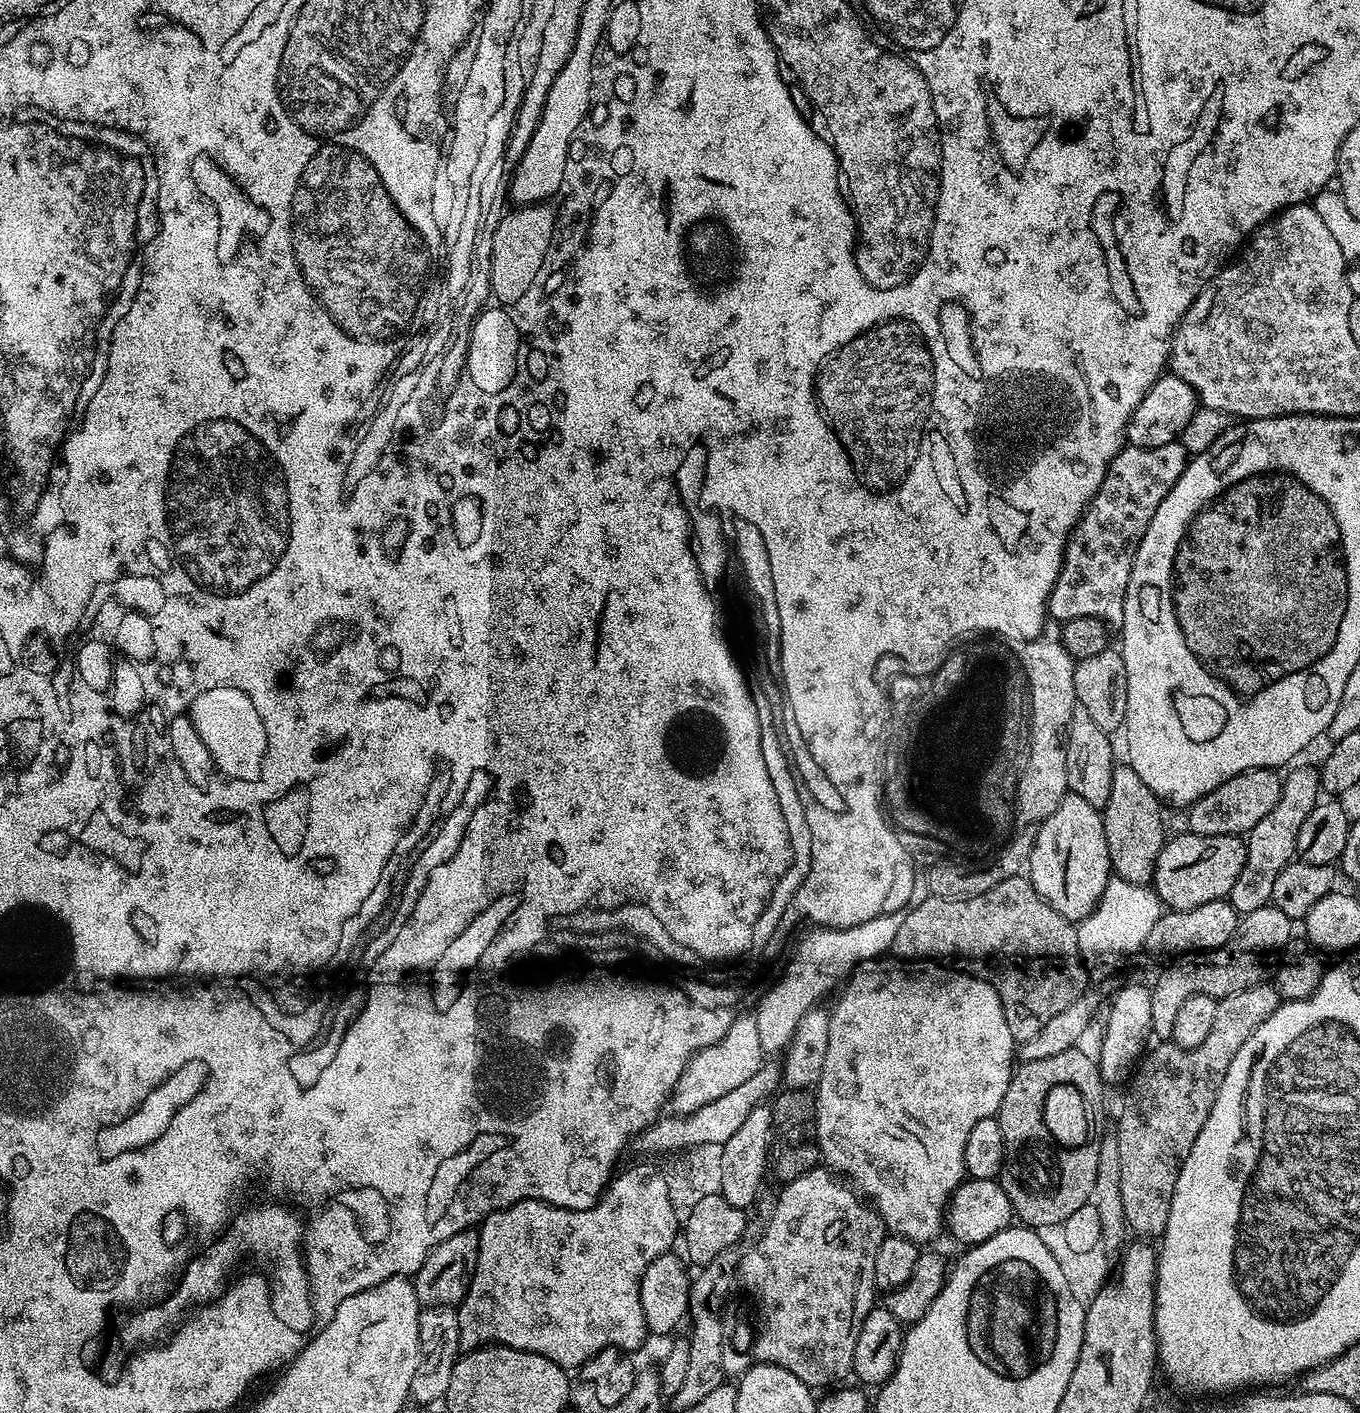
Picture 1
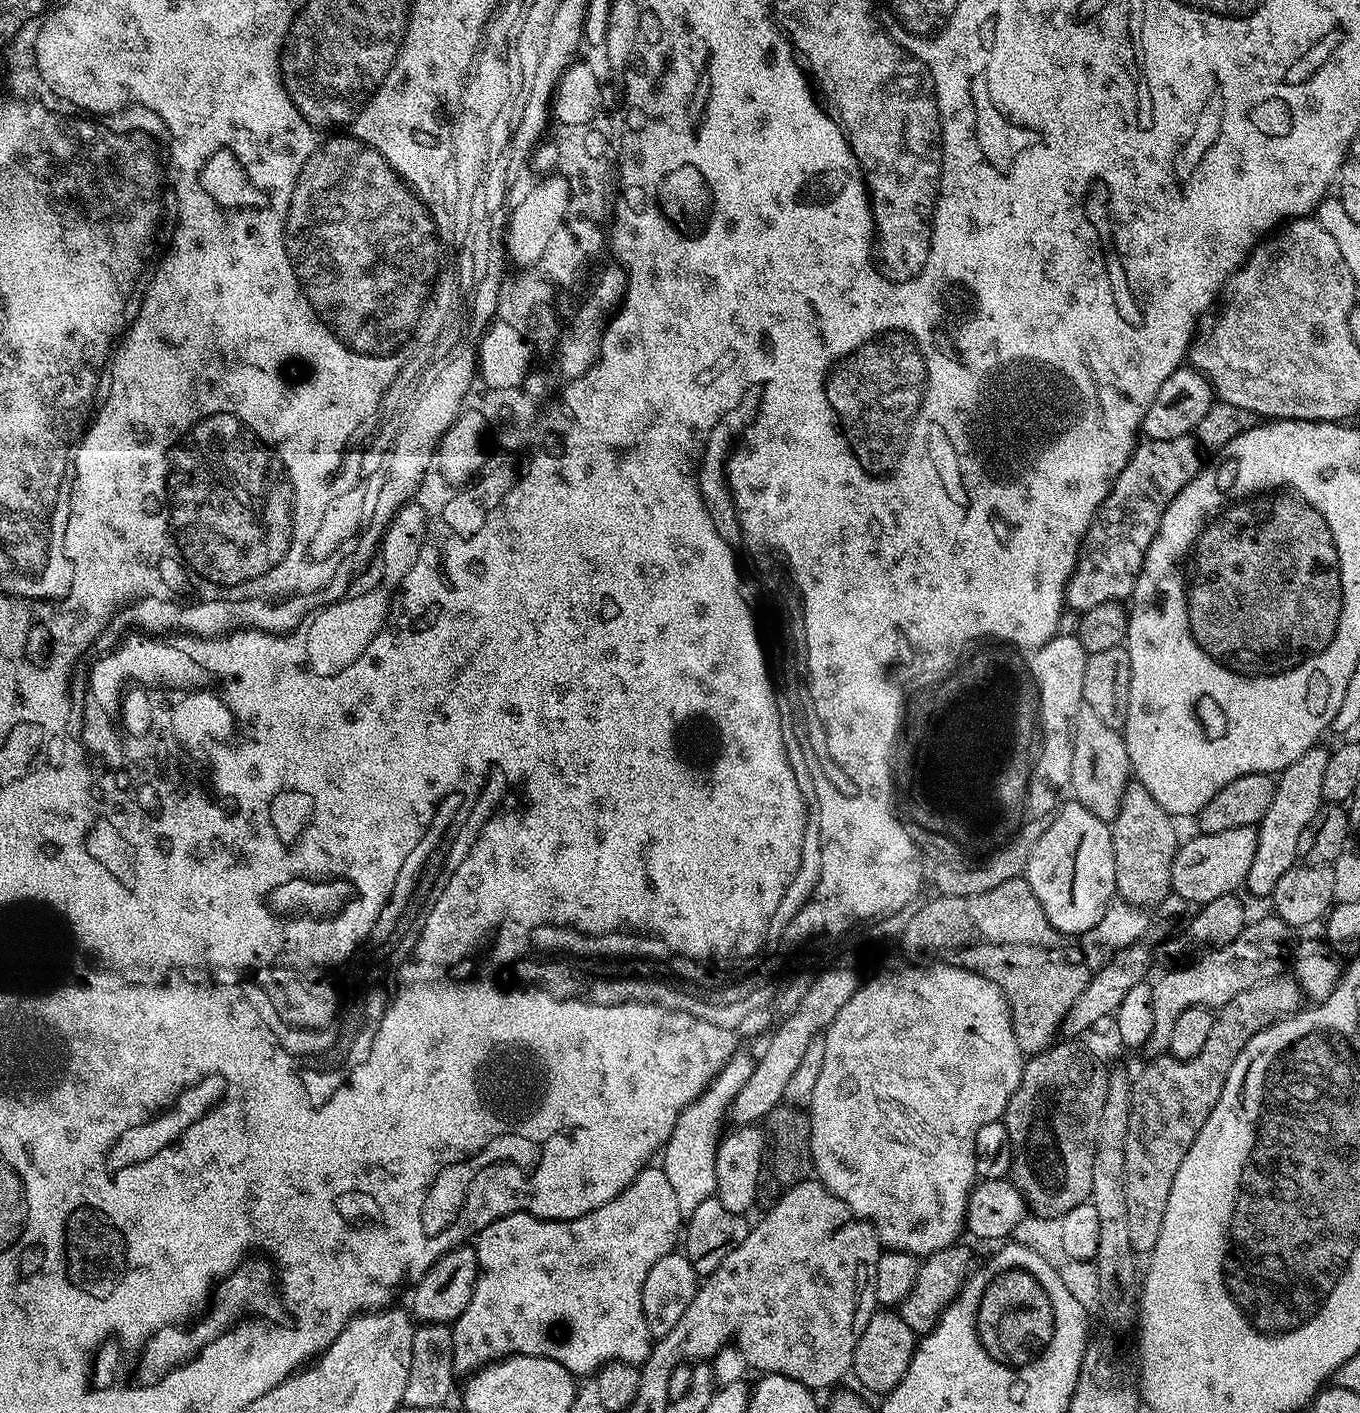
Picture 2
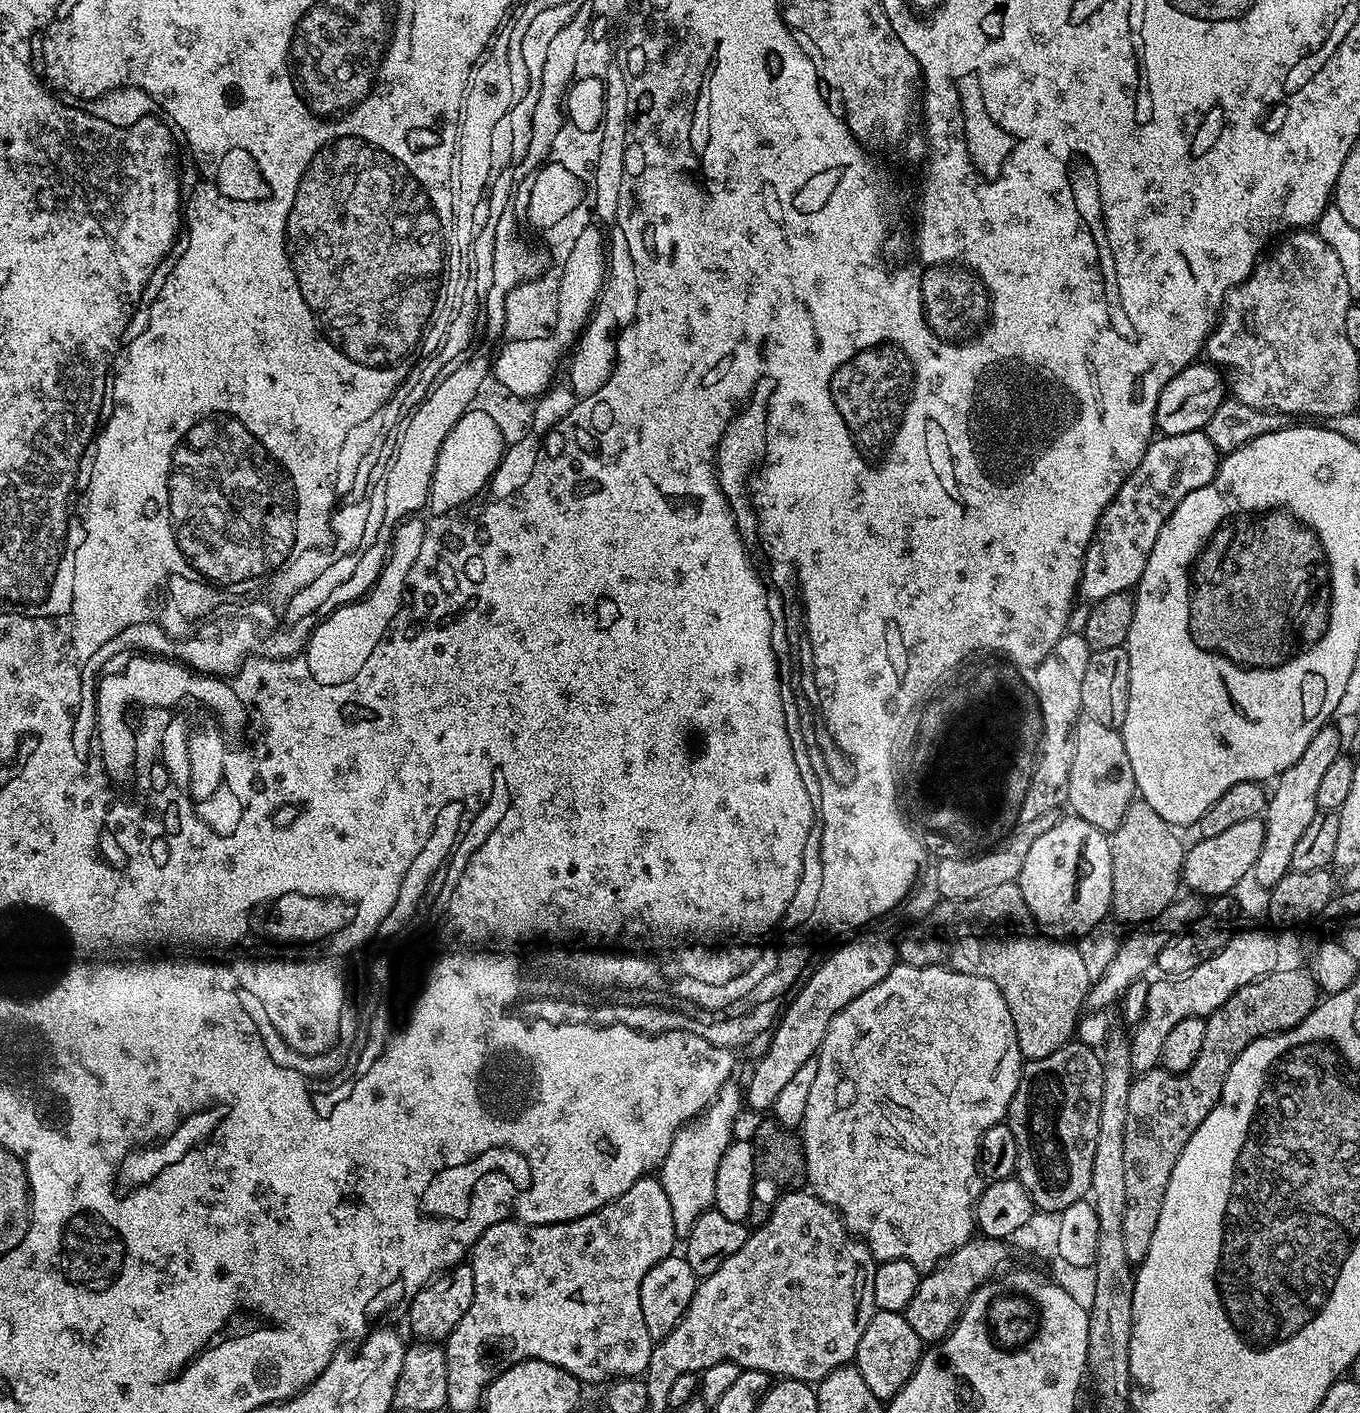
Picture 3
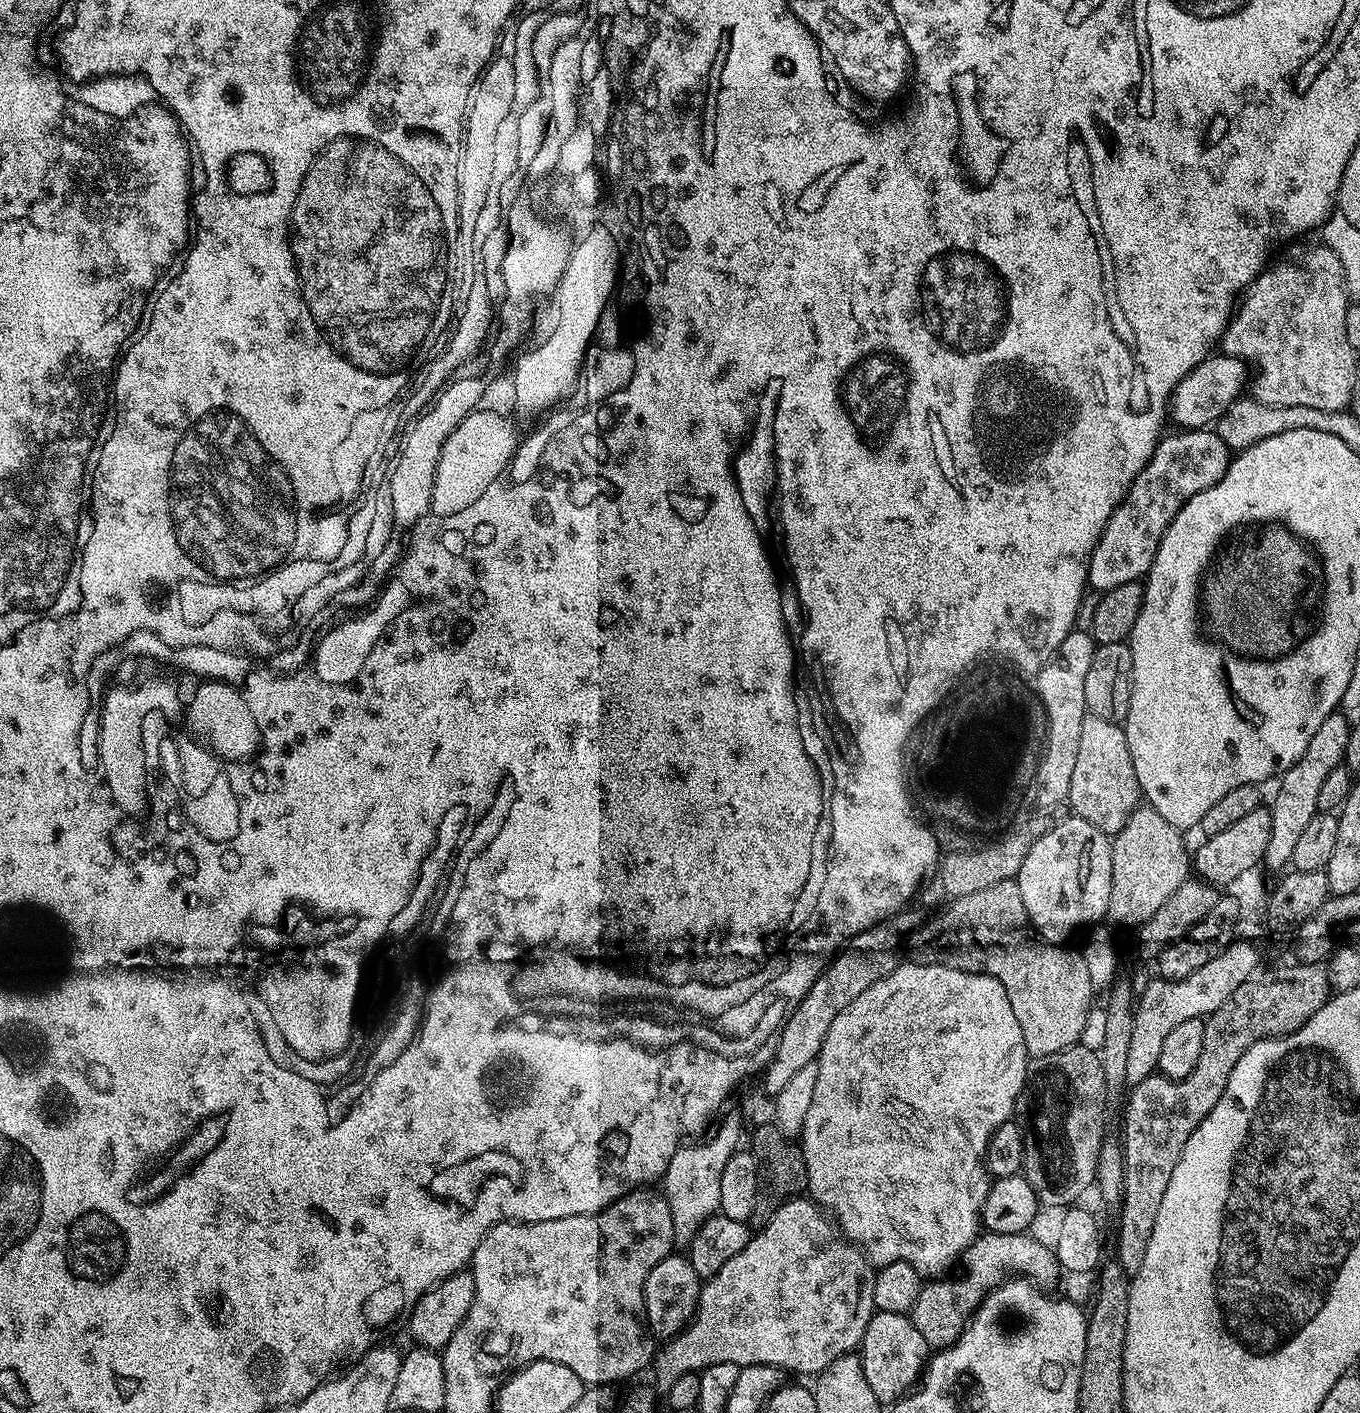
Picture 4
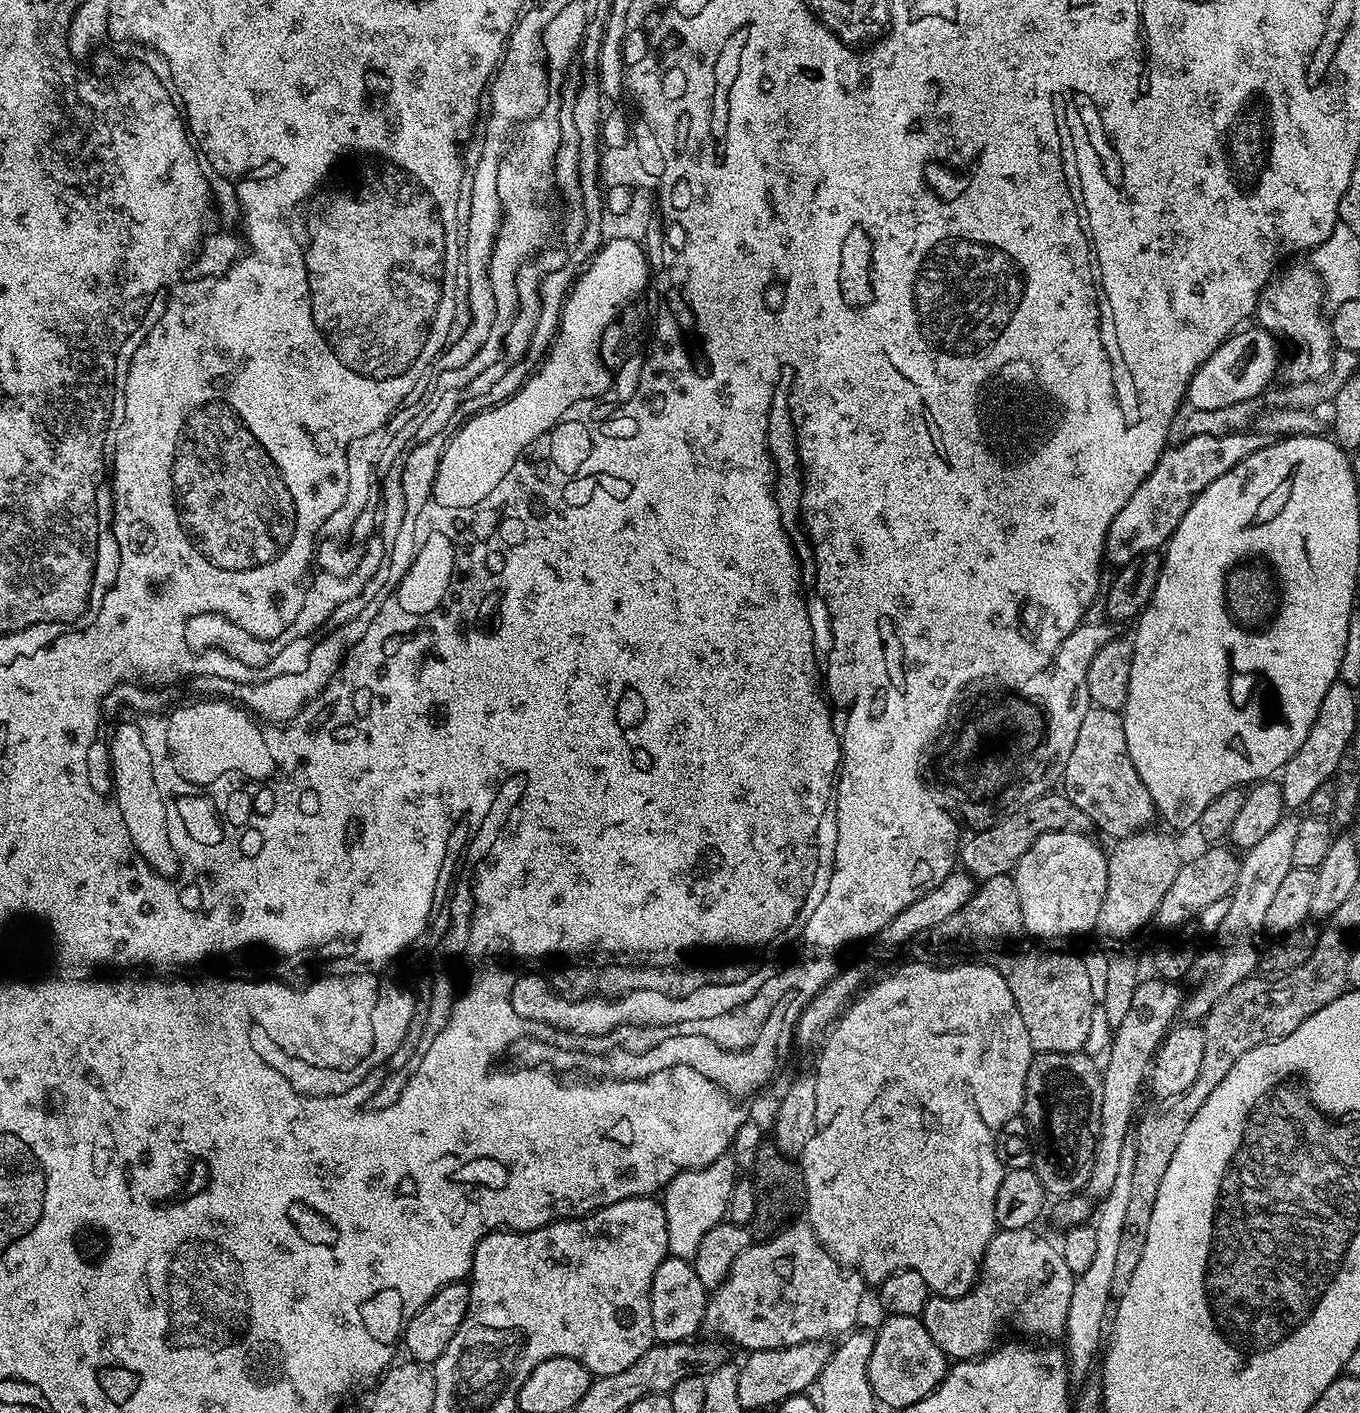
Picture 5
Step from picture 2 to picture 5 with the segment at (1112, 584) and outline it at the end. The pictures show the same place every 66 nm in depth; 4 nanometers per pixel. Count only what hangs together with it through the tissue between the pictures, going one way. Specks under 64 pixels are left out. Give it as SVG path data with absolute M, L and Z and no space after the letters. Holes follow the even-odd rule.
M1256 430L1228 433L1224 437L1202 434L1181 441L1181 444L1173 443L1165 448L1142 486L1130 494L1130 502L1118 510L1114 522L1110 524L1104 547L1109 565L1123 566L1130 563L1133 556L1144 556L1147 552L1163 549L1196 496L1202 494L1210 482L1218 482L1222 474L1234 470L1238 462L1250 458L1250 454L1262 450L1270 442L1267 435L1261 435Z

